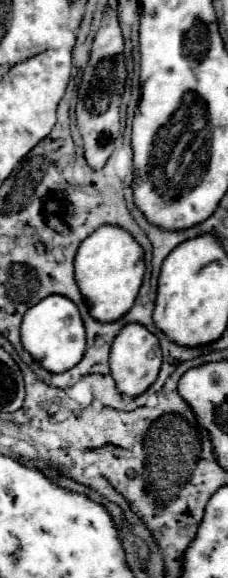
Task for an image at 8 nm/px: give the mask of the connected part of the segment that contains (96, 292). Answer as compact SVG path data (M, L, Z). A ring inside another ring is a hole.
M103 225L91 233L75 257L75 281L89 307L89 313L99 323L119 321L131 307L139 293L145 275L143 249L135 239L117 225Z

